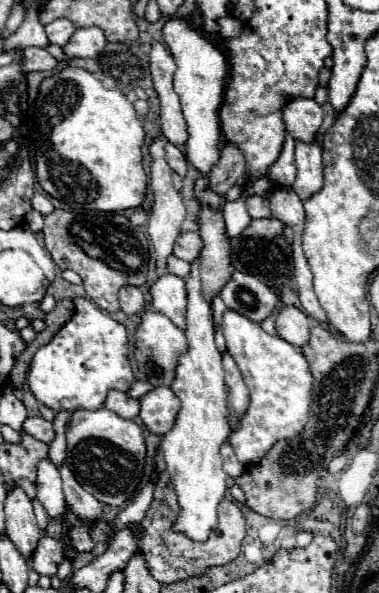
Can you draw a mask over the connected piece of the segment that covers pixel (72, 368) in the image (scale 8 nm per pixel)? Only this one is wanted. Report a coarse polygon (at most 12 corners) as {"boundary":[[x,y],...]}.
{"boundary":[[88,298],[40,346],[28,384],[96,410],[134,384],[128,334]]}

